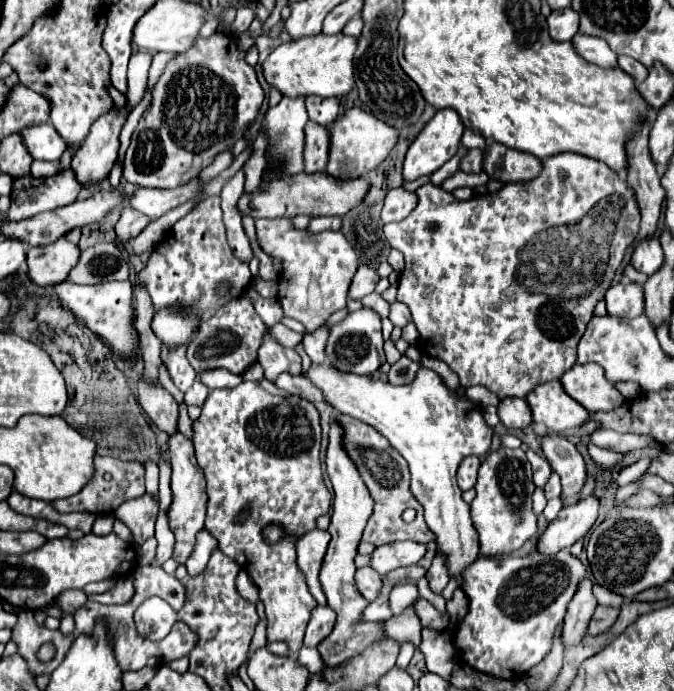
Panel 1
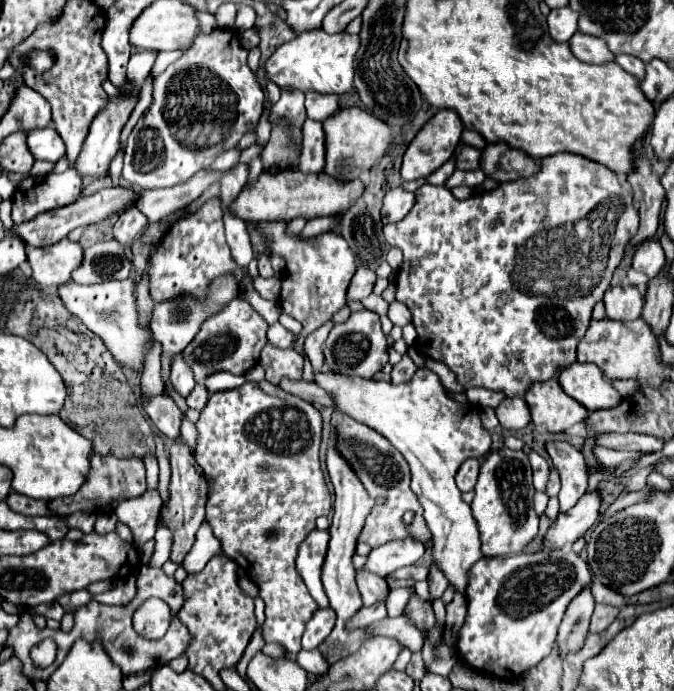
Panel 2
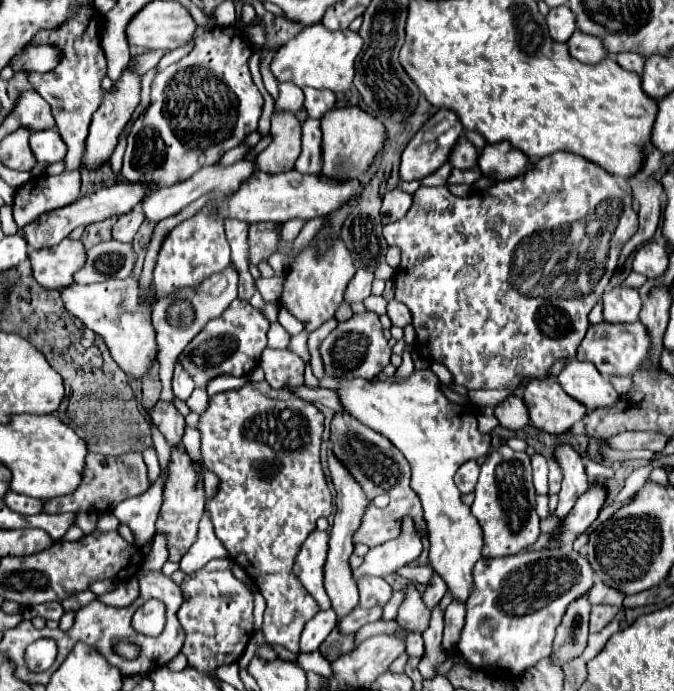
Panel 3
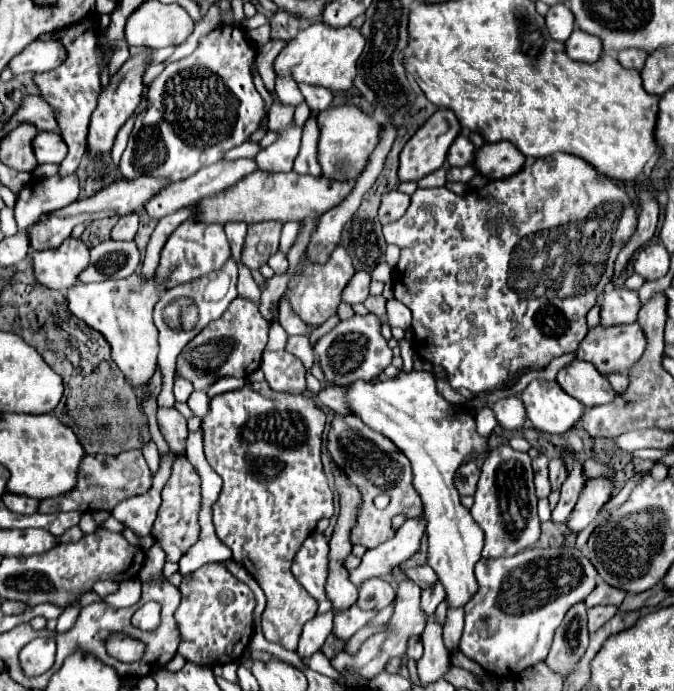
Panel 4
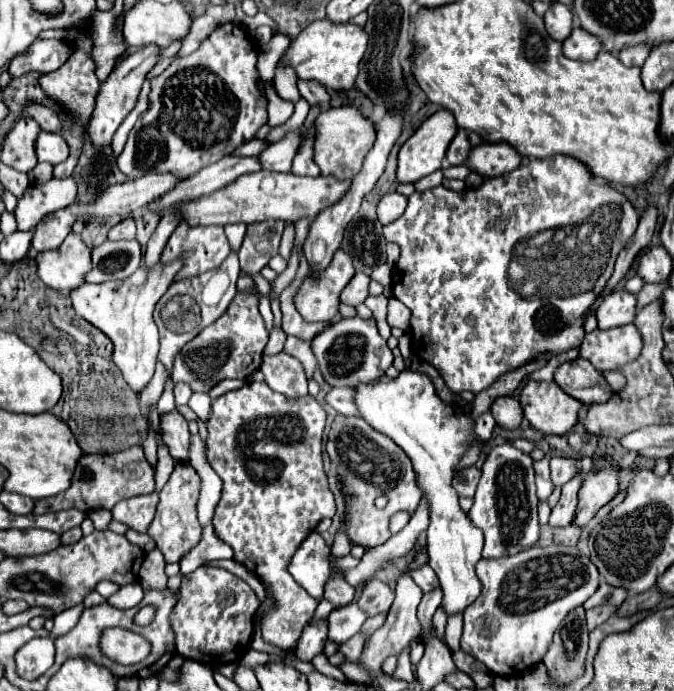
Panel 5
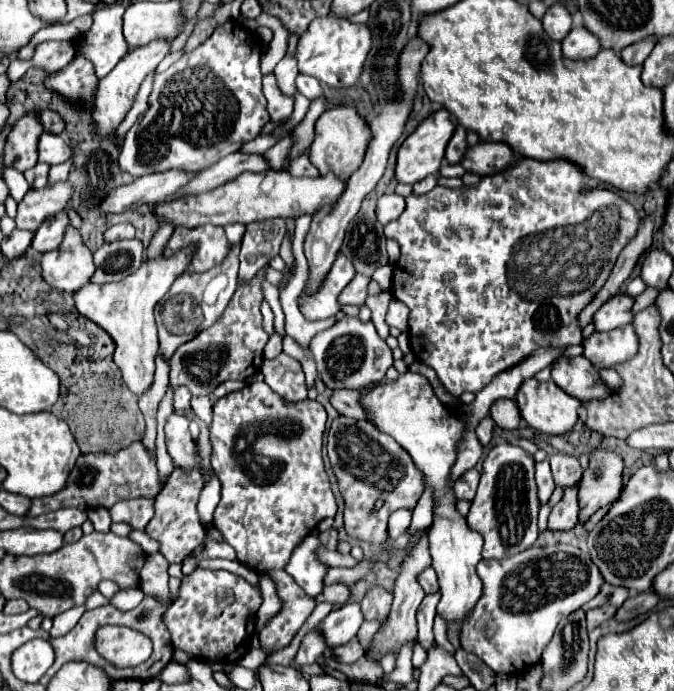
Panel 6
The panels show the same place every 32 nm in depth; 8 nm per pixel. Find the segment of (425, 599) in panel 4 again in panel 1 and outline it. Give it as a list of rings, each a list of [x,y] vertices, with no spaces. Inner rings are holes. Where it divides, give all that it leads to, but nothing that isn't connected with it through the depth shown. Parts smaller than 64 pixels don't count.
[[[440,556],[434,558],[432,566],[428,568],[426,578],[428,578],[428,582],[430,582],[430,590],[432,590],[434,594],[442,594],[442,590],[444,590],[446,584],[450,582],[450,578],[448,578],[448,572],[446,572],[444,562],[440,560]]]

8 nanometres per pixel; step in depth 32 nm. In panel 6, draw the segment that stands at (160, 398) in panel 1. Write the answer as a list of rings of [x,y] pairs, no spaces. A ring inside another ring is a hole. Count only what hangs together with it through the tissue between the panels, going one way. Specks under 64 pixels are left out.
[[[172,414],[166,422],[166,446],[174,466],[190,472],[196,468],[196,444],[188,432],[188,420]]]

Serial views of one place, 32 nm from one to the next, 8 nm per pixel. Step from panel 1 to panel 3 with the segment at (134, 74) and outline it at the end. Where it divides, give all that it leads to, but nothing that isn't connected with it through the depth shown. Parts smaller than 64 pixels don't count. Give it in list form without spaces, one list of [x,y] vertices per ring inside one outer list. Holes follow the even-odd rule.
[[[152,50],[142,55],[137,55],[131,58],[128,67],[135,70],[136,73],[142,78],[144,74],[155,67],[160,59],[168,53],[169,50]]]

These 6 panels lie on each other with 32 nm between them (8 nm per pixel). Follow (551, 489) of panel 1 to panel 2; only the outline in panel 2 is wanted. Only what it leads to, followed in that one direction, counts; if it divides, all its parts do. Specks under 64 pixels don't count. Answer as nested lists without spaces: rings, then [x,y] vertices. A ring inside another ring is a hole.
[[[550,466],[550,480],[548,480],[546,494],[548,494],[548,496],[556,496],[558,492],[560,492],[560,474],[556,472],[554,466]]]

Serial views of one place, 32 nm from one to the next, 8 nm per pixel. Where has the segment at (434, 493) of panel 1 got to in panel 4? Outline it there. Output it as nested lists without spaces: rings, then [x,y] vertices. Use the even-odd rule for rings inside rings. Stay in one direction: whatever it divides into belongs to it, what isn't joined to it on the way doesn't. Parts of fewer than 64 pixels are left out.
[[[412,370],[400,372],[392,380],[356,382],[348,386],[348,402],[364,424],[388,436],[412,462],[414,488],[422,496],[428,518],[428,564],[446,590],[444,600],[448,608],[464,608],[478,590],[474,566],[482,558],[484,534],[470,512],[460,504],[458,490],[454,488],[454,474],[468,454],[480,456],[486,452],[488,440],[478,436],[470,412],[458,410],[438,394],[430,372]]]

